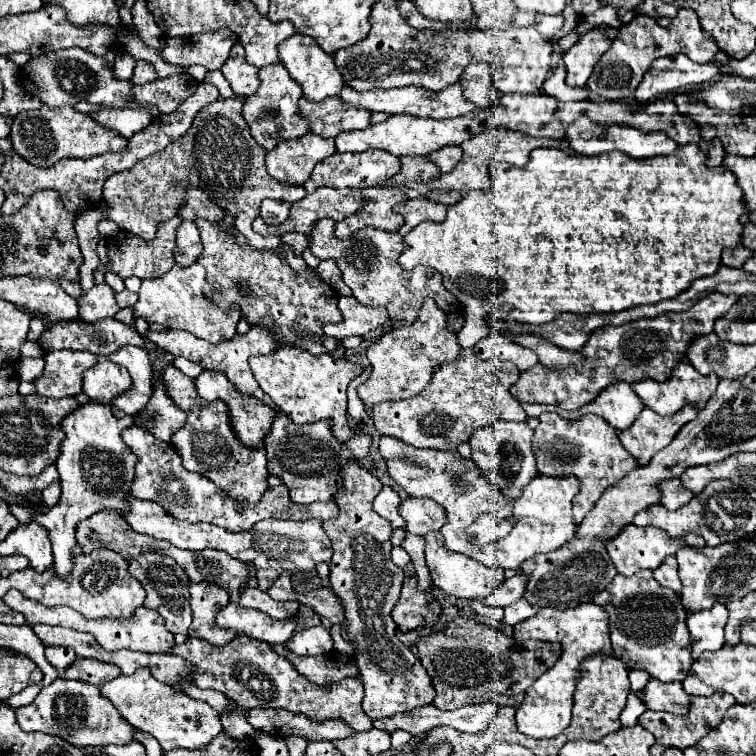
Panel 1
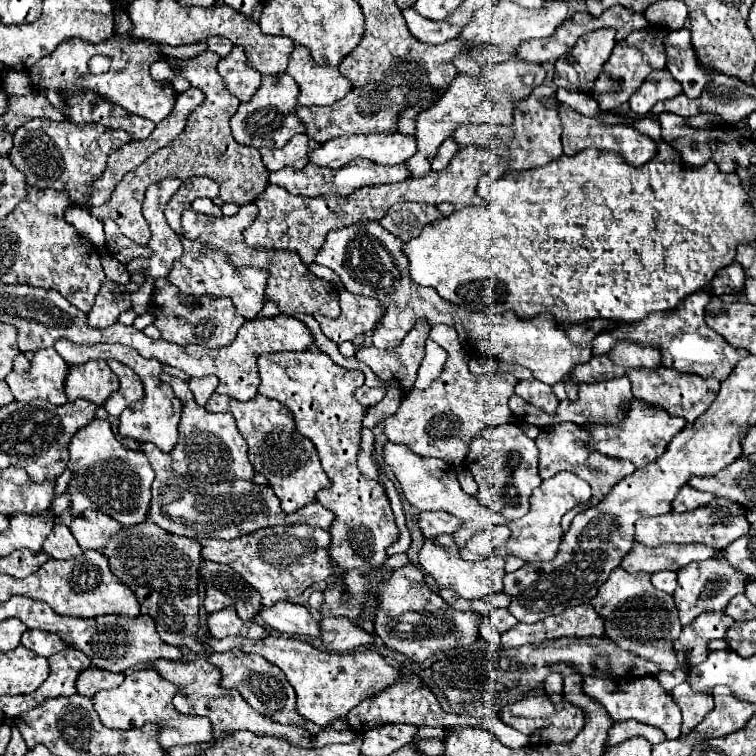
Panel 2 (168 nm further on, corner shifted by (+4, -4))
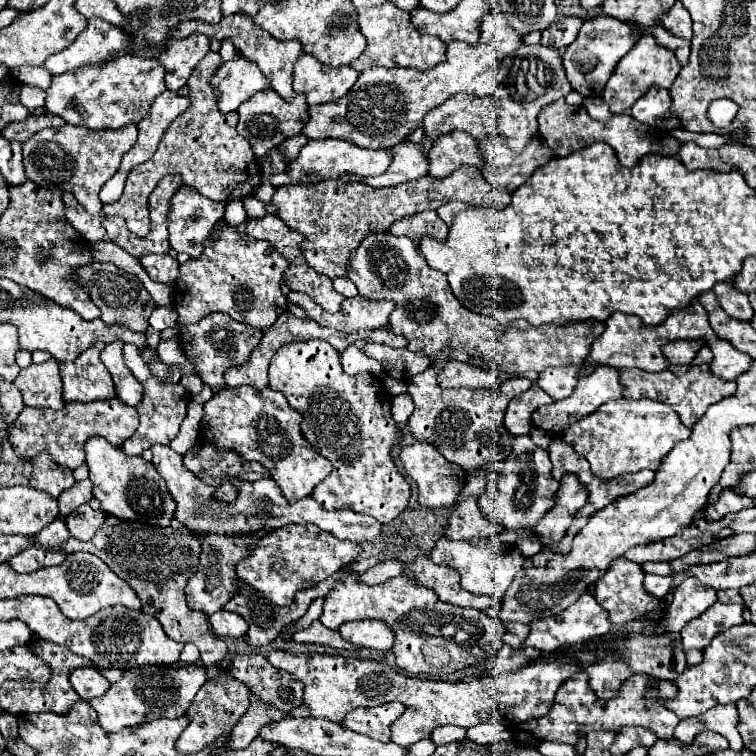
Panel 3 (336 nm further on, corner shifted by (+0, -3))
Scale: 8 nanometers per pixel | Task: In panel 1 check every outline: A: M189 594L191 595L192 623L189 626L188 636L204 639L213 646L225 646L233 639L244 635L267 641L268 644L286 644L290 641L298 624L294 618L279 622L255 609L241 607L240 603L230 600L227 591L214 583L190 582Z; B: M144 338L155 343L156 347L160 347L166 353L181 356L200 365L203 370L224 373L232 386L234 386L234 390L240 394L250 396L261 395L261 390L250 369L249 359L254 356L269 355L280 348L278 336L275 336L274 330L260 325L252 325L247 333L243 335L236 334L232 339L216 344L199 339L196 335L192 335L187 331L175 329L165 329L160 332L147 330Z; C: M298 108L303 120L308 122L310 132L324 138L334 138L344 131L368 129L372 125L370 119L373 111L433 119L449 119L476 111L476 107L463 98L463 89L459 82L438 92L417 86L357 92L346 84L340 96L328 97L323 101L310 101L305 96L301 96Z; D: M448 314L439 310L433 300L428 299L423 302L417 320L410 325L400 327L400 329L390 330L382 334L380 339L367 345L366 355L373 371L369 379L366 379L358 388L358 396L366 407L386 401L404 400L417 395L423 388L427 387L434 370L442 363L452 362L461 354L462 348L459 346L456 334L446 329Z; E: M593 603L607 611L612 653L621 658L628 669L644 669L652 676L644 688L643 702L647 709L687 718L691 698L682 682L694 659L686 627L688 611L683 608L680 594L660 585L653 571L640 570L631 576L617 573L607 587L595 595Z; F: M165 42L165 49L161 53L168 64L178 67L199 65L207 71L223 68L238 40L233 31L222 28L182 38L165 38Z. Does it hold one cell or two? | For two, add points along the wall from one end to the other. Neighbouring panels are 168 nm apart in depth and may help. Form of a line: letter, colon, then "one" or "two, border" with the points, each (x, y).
A: two, border (230, 601), (215, 615), (215, 621), (220, 627), (238, 629), (245, 634)
B: one
C: two, border (340, 96), (344, 102), (351, 105), (360, 105), (372, 111)
D: one
E: two, border (652, 678), (664, 682), (681, 682)
F: one

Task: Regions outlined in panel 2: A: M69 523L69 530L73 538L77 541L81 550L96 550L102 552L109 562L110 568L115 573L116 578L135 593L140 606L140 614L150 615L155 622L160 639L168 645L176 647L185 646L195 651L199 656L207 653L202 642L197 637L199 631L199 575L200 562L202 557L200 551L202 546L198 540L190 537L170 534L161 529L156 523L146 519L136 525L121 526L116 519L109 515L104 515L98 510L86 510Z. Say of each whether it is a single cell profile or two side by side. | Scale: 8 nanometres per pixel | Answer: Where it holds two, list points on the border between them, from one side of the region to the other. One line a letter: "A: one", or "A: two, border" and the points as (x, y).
A: two, border (122, 526), (116, 534), (113, 534), (106, 541), (102, 552)

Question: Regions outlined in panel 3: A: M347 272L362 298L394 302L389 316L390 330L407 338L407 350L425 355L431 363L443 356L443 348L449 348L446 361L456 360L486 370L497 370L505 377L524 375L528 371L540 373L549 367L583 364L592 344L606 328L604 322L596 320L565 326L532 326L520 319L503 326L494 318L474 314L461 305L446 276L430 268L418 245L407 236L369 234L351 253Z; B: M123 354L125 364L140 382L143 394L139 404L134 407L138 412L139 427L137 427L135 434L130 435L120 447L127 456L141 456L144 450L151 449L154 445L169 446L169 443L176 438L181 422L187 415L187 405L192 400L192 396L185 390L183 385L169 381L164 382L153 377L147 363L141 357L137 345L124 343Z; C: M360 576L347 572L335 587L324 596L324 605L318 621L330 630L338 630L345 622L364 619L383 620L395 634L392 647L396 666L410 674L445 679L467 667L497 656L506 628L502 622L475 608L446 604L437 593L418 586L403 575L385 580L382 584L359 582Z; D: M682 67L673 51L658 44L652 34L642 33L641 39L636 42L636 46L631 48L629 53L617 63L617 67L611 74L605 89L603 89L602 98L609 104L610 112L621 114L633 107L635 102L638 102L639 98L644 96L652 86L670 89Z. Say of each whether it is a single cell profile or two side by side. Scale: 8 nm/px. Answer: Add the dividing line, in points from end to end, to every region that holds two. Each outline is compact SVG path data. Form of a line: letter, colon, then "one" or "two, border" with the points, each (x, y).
A: one
B: one
C: one
D: one

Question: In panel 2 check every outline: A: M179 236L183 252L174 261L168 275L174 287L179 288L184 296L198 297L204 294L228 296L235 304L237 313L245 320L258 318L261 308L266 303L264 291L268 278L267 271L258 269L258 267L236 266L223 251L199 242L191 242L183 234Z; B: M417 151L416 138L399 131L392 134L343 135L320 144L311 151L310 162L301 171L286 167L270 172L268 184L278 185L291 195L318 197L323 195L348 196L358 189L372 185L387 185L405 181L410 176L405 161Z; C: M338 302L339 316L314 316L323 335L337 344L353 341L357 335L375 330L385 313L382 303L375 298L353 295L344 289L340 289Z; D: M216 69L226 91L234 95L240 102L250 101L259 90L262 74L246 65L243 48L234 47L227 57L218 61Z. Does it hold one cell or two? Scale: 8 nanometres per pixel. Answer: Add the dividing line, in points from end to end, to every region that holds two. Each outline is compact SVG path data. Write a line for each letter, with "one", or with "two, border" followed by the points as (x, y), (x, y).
A: one
B: two, border (310, 162), (319, 166), (336, 168), (355, 157), (361, 157), (382, 164), (404, 164)
C: one
D: one

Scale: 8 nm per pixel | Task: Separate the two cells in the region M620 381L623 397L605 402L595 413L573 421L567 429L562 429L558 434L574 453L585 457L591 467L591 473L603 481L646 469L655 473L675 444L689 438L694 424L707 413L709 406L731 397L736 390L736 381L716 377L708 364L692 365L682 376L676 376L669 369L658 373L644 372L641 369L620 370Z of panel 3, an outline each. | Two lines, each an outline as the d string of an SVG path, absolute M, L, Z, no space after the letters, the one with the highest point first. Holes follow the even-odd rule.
M708 364L692 365L682 376L676 376L669 369L658 373L644 372L641 369L620 370L620 381L624 398L650 398L650 400L663 402L672 407L673 411L679 415L682 424L689 429L693 429L694 424L707 413L711 404L731 397L736 390L736 381L716 377Z
M618 398L599 406L595 413L573 421L558 436L576 454L588 461L591 473L603 481L635 474L640 470L658 470L661 461L679 441L689 438L692 429L684 426L672 407L650 398Z

